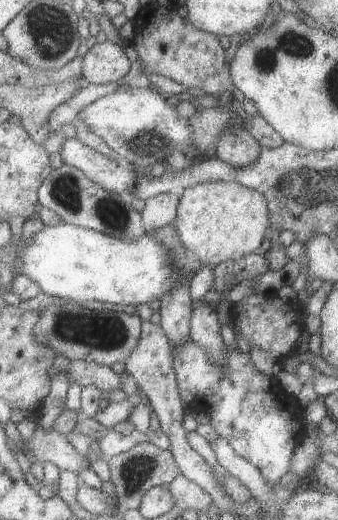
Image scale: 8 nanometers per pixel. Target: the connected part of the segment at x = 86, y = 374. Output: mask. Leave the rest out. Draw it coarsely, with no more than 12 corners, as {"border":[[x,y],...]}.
{"border":[[71,361],[71,383],[94,385],[100,392],[121,389],[122,377],[110,366]]}

